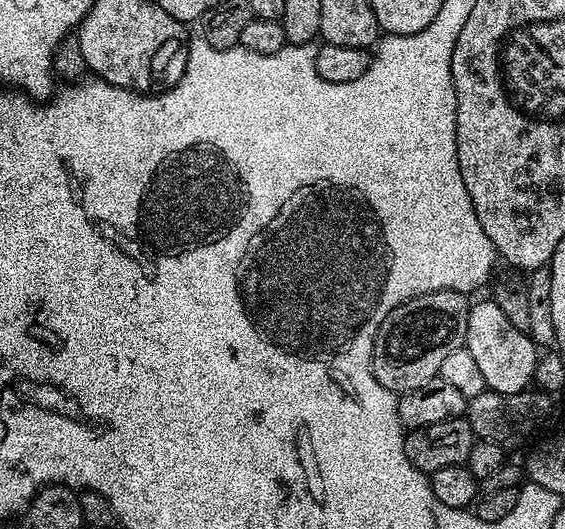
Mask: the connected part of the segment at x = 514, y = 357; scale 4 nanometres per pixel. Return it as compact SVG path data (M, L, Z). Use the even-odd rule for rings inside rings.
M486 297L483 303L475 302L471 306L464 345L468 353L472 353L489 390L496 393L520 393L524 389L522 379L533 380L540 356L539 348L527 332L516 329L516 325L508 321L506 311L500 309L493 298Z

